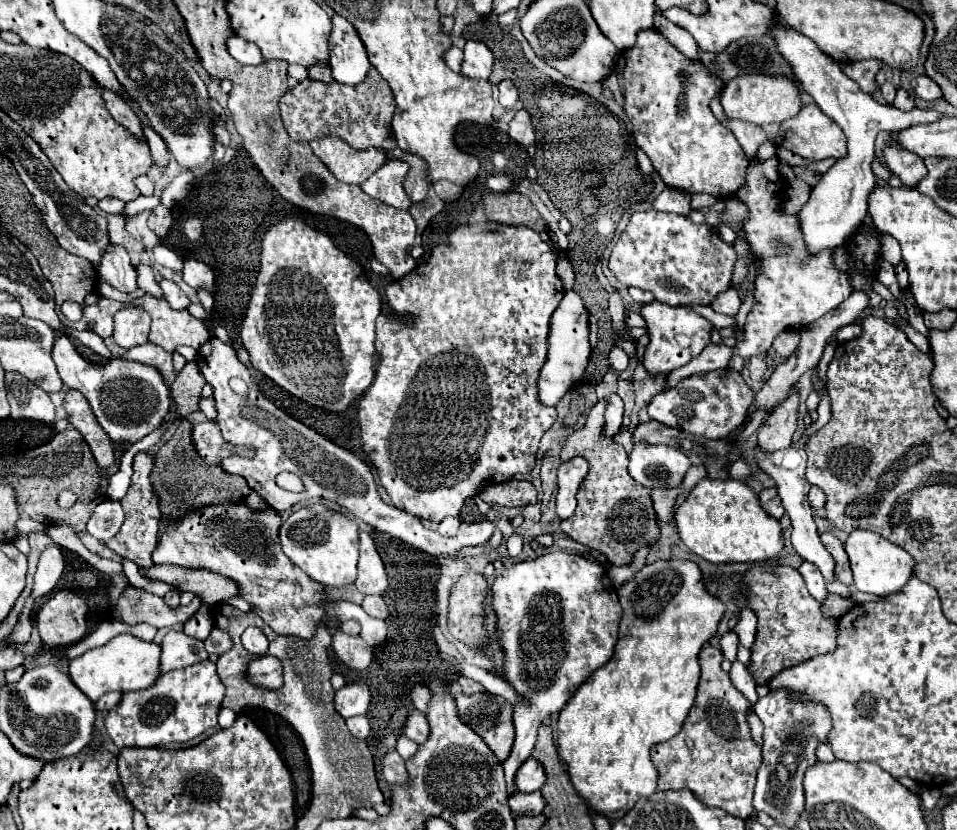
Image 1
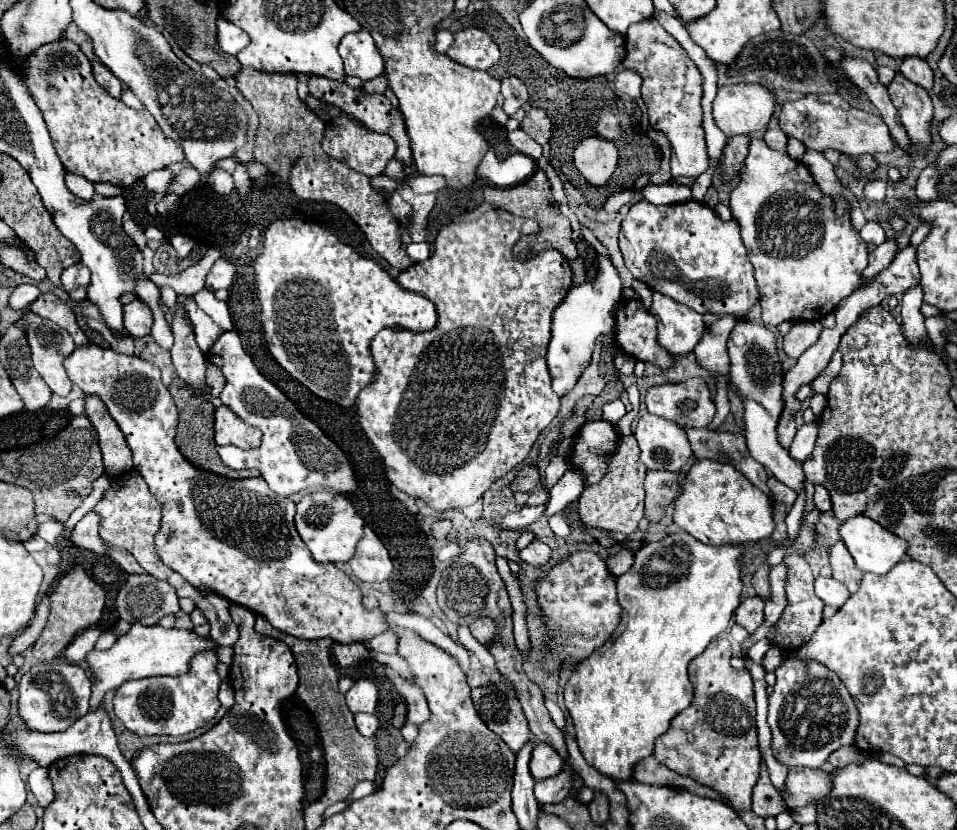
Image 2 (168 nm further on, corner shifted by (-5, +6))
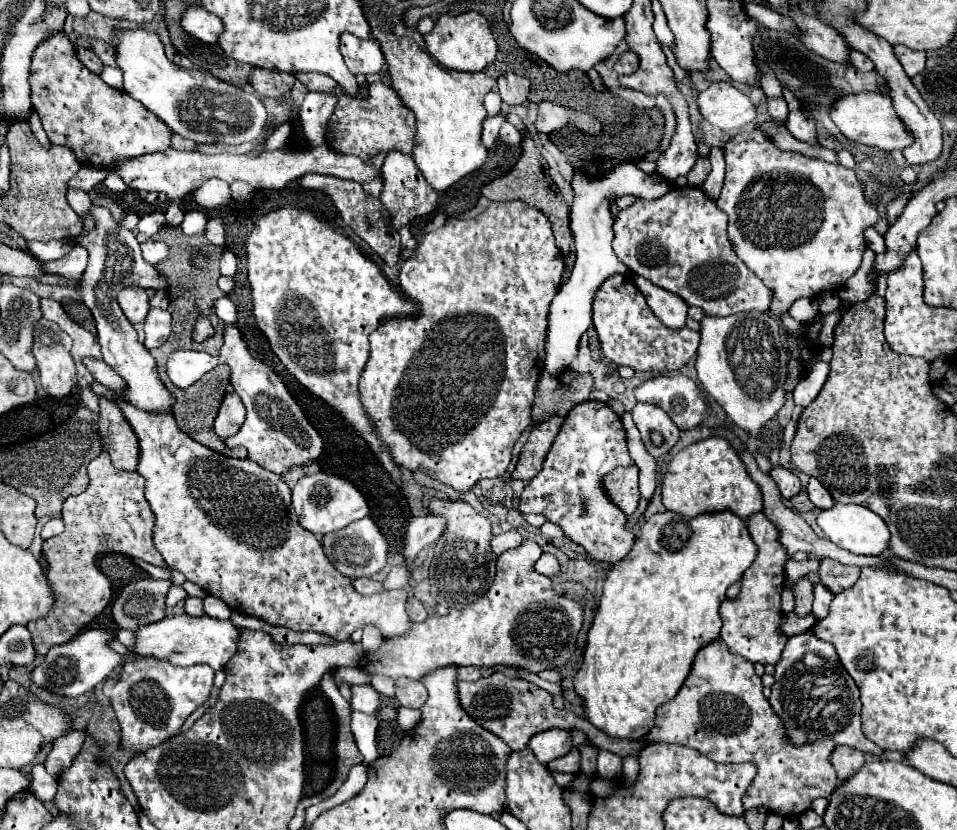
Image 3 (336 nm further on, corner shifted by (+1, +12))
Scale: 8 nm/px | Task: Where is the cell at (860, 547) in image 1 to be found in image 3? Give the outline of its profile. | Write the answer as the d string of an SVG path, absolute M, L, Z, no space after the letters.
M836 504L834 508L820 512L818 526L824 530L824 534L836 546L840 546L844 550L850 550L852 554L880 556L880 554L884 554L888 550L890 530L886 528L886 522L866 506L860 506L860 504Z

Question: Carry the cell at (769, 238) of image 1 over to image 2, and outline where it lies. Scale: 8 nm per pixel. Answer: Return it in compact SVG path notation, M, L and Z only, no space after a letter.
M750 140L748 156L740 170L740 182L730 192L730 210L740 224L742 242L754 266L766 326L778 326L784 320L820 320L834 312L838 302L860 286L862 272L868 266L866 242L858 230L852 228L850 214L842 218L836 216L834 200L820 190L810 170L802 162L792 160L786 152L770 150L764 140Z

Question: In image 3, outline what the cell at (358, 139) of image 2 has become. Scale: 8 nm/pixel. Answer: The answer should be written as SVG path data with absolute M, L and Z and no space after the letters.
M376 82L376 84L370 84L368 90L370 90L368 100L354 100L350 96L338 98L336 110L328 124L326 144L340 154L352 154L362 158L368 164L382 166L390 150L400 150L404 154L412 152L414 134L416 134L414 114L402 104L396 92L386 84Z

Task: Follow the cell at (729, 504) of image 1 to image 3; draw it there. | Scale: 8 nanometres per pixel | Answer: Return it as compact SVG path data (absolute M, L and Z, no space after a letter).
M718 436L690 444L670 460L668 472L662 480L662 502L666 510L686 518L730 510L734 516L748 520L762 510L760 488L748 476L730 442Z

